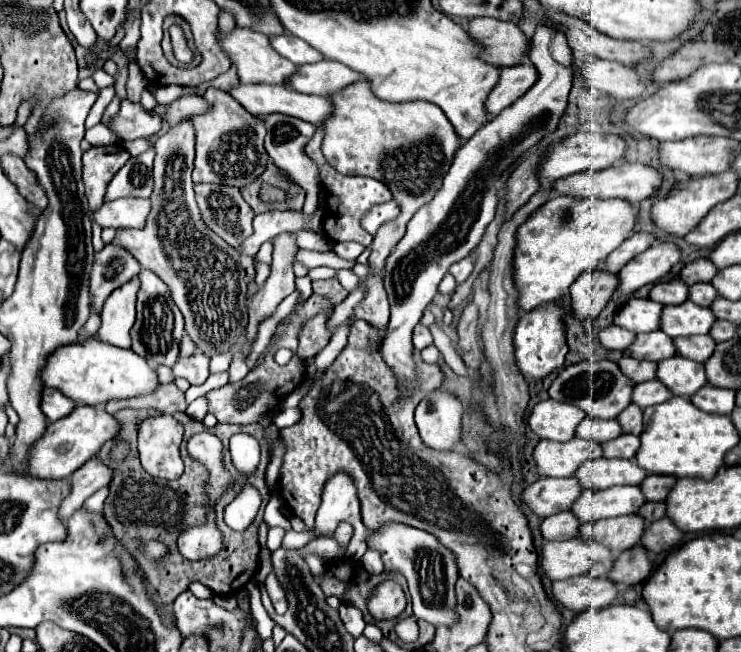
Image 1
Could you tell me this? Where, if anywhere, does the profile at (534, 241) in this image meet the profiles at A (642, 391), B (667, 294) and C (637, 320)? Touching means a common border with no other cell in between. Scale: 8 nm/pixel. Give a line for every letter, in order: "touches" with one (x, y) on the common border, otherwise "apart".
A: apart
B: apart
C: apart

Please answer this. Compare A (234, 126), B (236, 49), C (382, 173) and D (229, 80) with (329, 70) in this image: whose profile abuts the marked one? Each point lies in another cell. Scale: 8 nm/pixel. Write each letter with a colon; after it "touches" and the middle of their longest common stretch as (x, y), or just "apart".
A: apart
B: touches (292, 76)
C: touches (347, 86)
D: apart

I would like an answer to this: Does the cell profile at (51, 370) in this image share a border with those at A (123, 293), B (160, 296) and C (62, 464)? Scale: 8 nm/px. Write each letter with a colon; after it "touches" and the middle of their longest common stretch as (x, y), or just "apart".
A: touches (113, 344)
B: touches (142, 356)
C: touches (89, 404)

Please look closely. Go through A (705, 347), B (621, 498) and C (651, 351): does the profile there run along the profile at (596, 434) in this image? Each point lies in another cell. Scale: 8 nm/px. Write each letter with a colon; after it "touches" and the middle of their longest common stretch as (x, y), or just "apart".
A: apart
B: apart
C: apart

